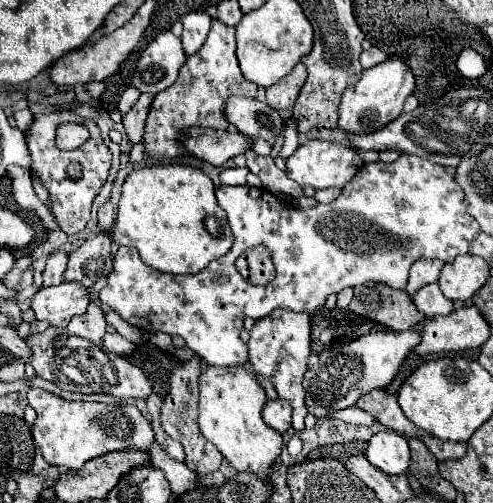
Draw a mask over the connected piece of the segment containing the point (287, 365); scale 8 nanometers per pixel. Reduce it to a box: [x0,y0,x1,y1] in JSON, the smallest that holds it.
[247,311,311,431]

